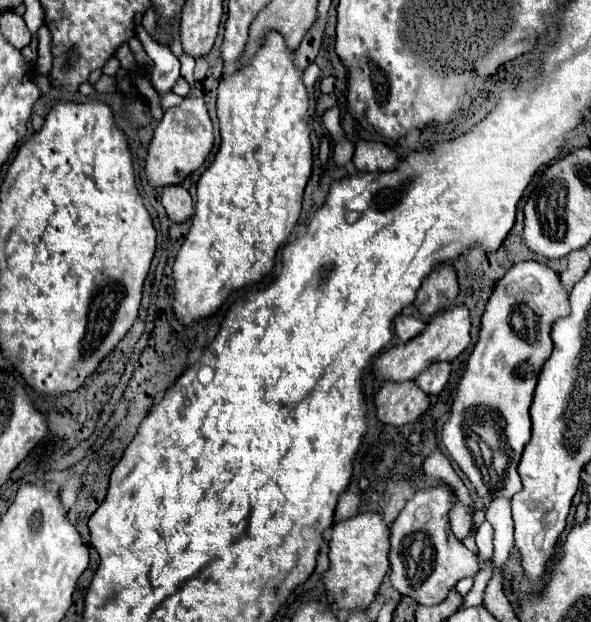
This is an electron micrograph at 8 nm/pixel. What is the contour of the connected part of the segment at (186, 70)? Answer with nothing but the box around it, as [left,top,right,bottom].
[179,54,195,86]

